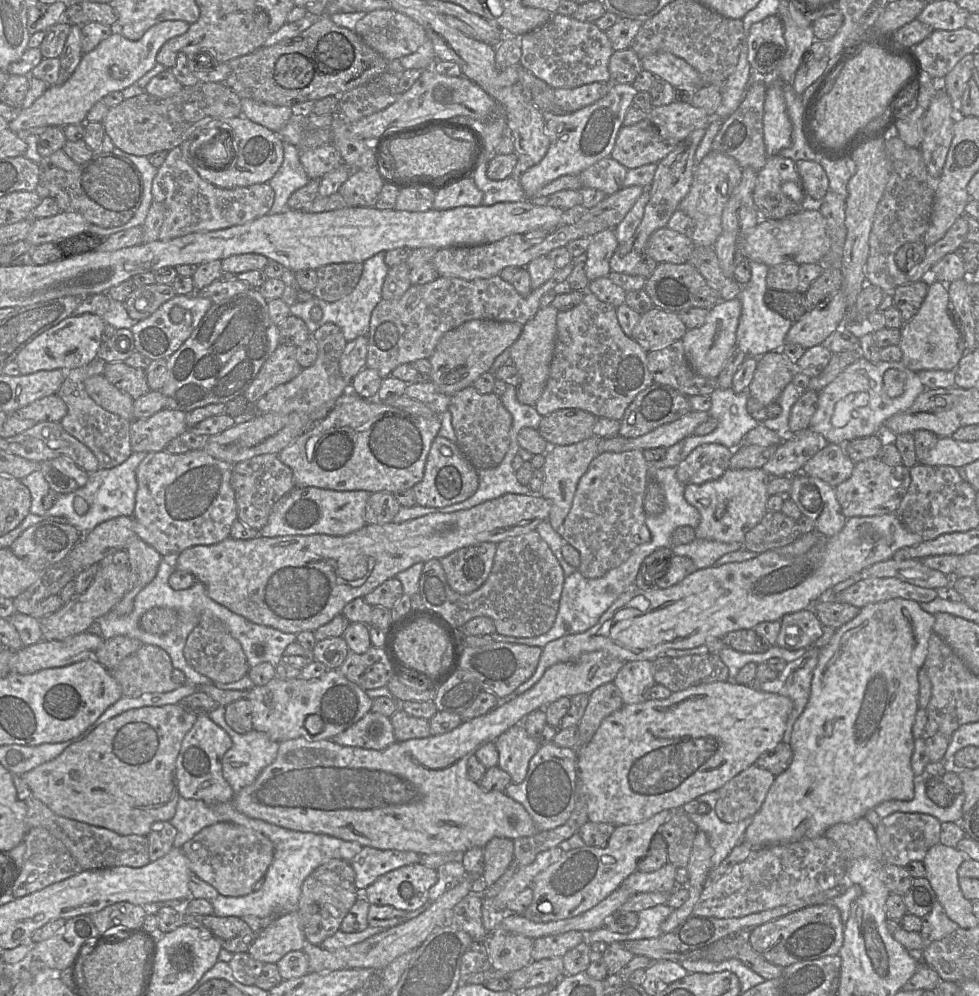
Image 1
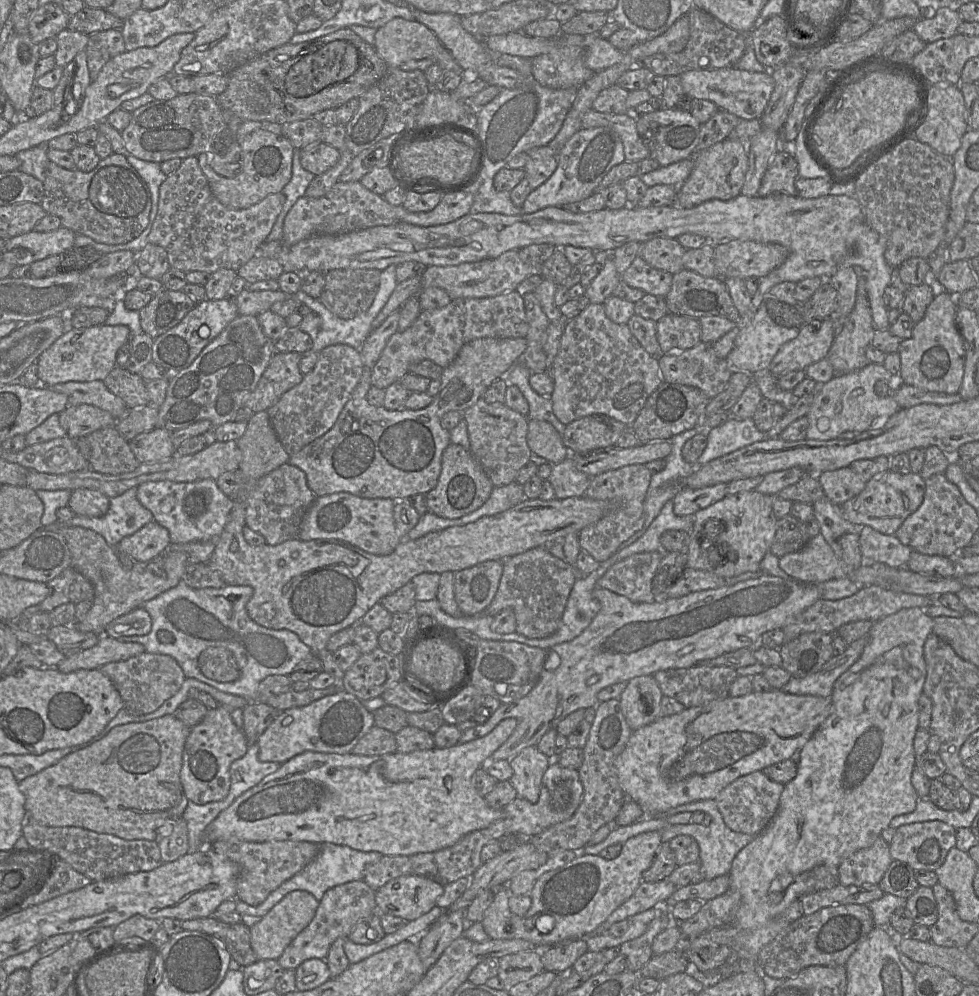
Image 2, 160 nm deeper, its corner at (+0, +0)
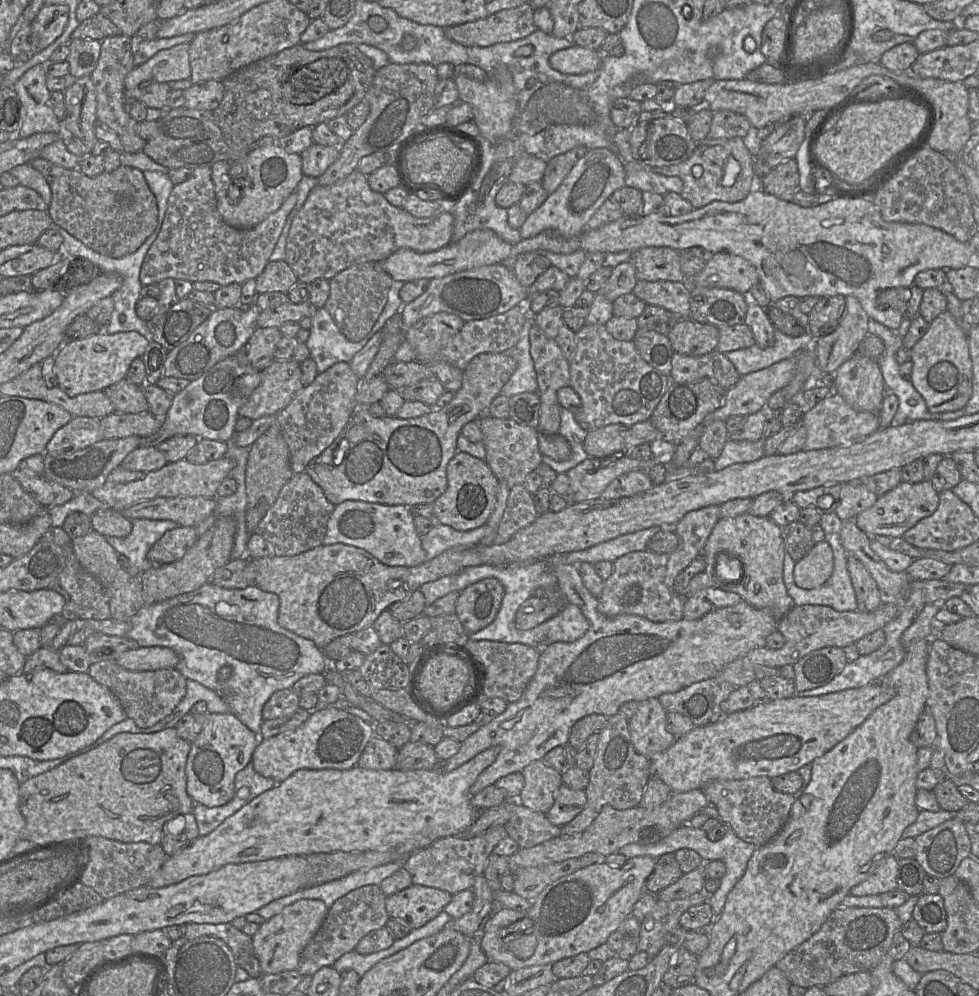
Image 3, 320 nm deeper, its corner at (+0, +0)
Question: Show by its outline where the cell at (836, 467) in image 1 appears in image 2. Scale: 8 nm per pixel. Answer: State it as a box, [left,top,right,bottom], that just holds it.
[816,467,866,507]

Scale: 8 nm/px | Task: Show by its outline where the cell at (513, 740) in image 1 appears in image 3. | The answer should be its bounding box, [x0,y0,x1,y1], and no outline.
[517,760,563,814]

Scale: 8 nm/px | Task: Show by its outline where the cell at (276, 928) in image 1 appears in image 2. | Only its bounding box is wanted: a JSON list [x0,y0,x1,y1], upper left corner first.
[278,880,378,970]

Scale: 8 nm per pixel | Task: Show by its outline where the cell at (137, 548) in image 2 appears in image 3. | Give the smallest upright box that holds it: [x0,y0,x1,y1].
[148,526,199,565]

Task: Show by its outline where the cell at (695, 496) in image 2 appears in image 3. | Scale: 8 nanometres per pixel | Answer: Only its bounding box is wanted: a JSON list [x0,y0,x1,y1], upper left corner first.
[598,505,720,622]

